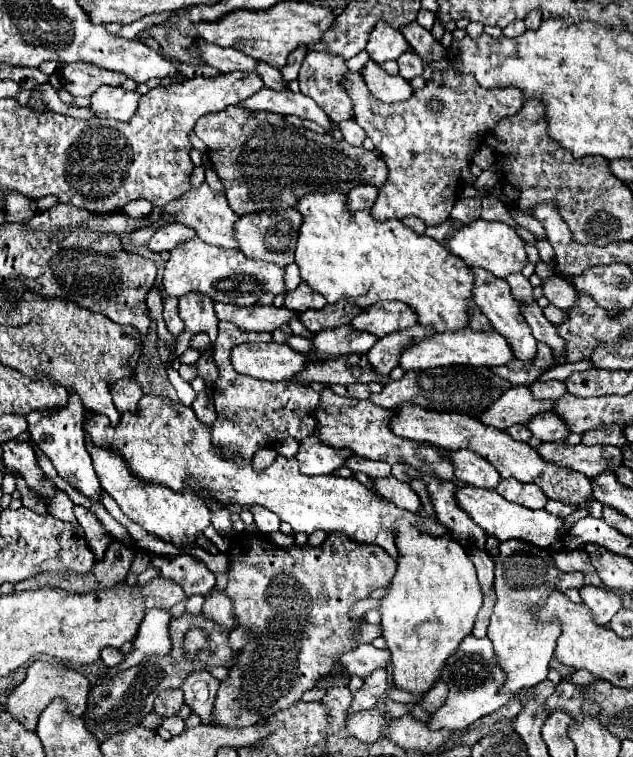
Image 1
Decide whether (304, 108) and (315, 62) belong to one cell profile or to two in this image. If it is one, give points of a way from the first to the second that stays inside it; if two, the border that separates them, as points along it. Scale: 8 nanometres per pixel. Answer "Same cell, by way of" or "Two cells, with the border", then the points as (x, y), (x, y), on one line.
Two cells, with the border (300, 92), (316, 101), (317, 106), (320, 107), (320, 109), (324, 111), (326, 115), (328, 115), (332, 123)

